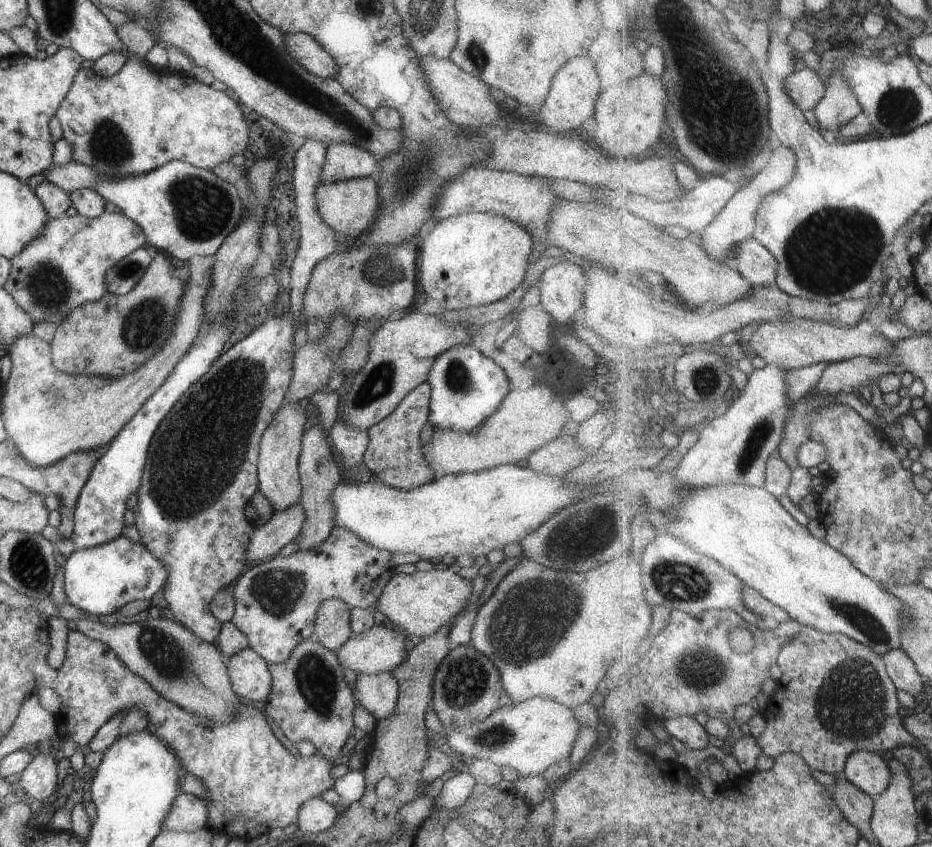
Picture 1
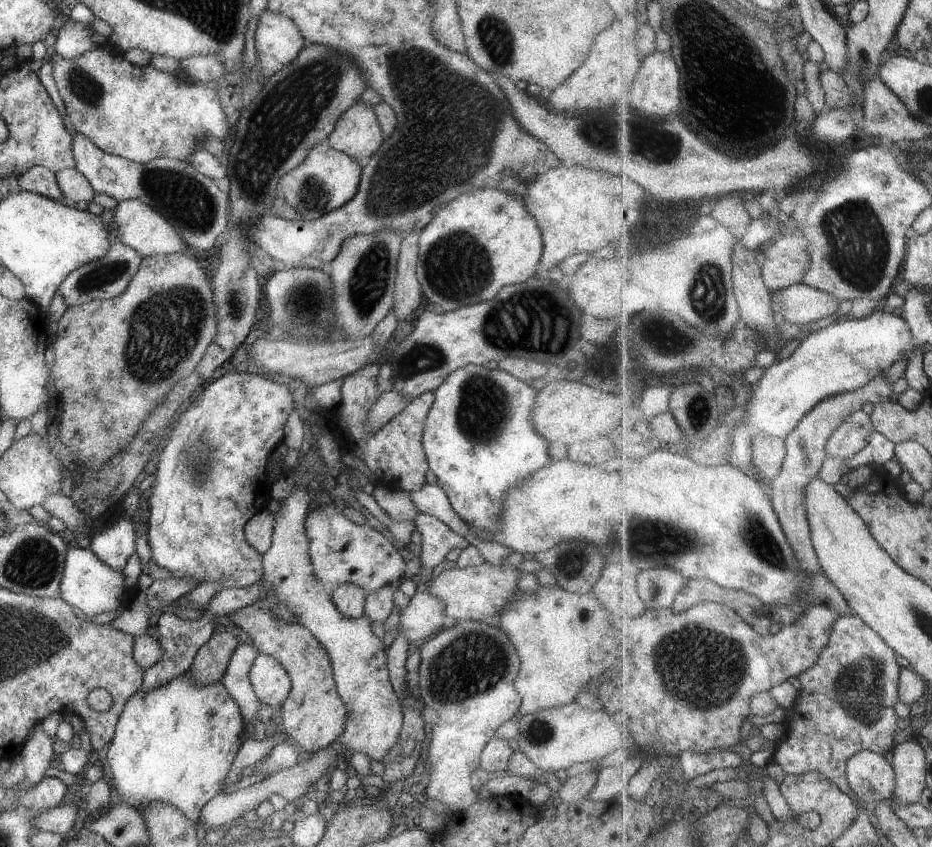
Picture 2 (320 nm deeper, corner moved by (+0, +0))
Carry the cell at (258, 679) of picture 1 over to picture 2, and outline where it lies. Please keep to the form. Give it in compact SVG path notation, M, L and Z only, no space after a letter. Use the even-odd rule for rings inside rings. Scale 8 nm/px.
M259 652L248 672L251 688L268 710L280 705L291 688L287 671L272 656Z

